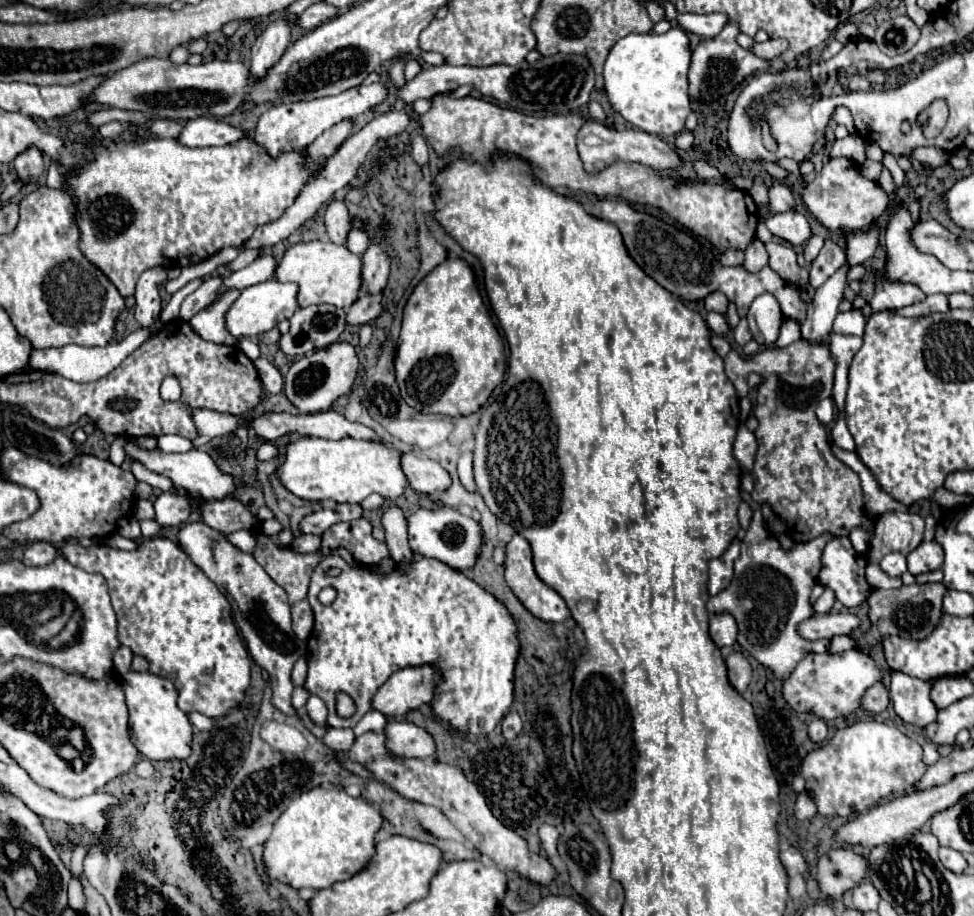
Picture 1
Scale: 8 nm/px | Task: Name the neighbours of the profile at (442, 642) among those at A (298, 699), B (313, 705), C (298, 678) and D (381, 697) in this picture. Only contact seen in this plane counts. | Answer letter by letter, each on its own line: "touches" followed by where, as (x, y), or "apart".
A: touches (306, 690)
B: touches (325, 706)
C: touches (306, 670)
D: touches (410, 666)

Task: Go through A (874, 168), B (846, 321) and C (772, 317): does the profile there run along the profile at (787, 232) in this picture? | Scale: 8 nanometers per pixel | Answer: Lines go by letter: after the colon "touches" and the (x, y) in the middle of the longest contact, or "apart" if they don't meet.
A: apart
B: apart
C: apart

